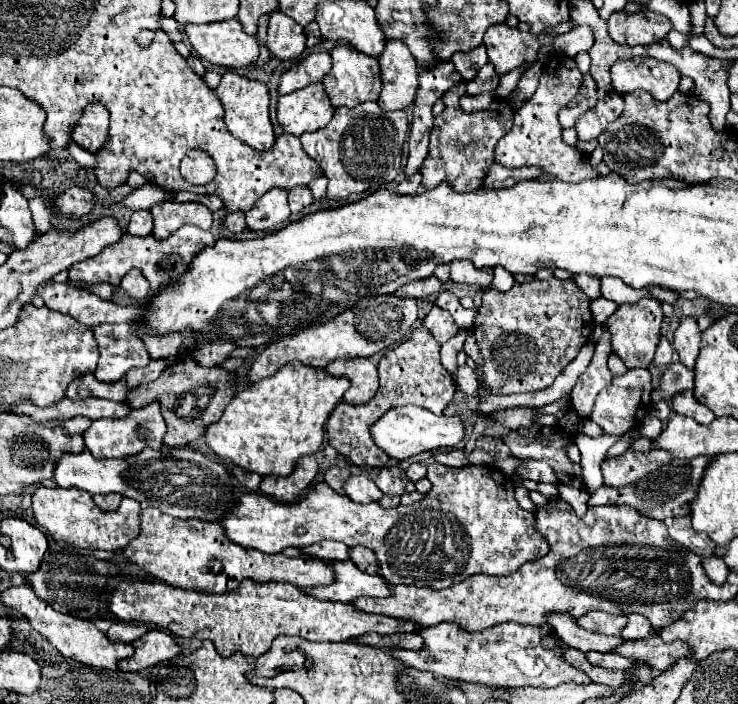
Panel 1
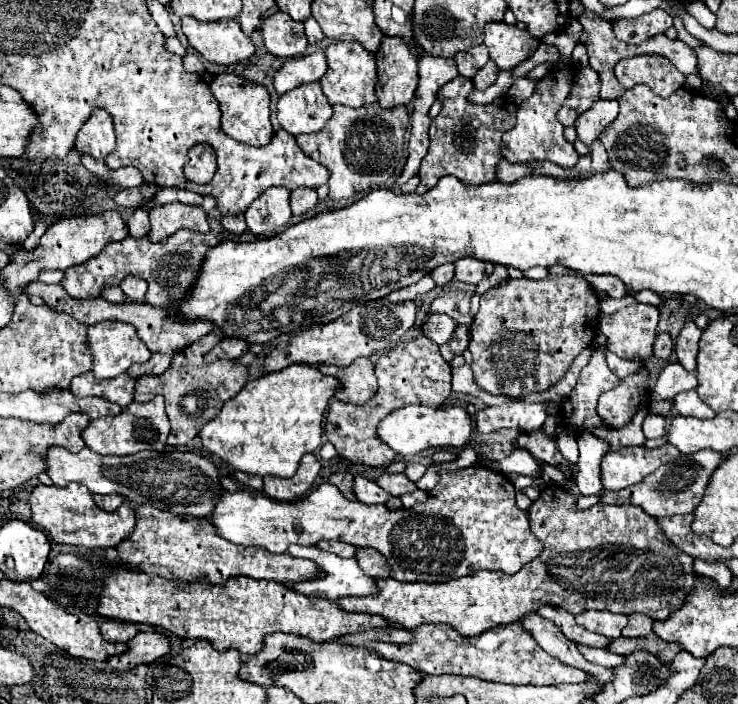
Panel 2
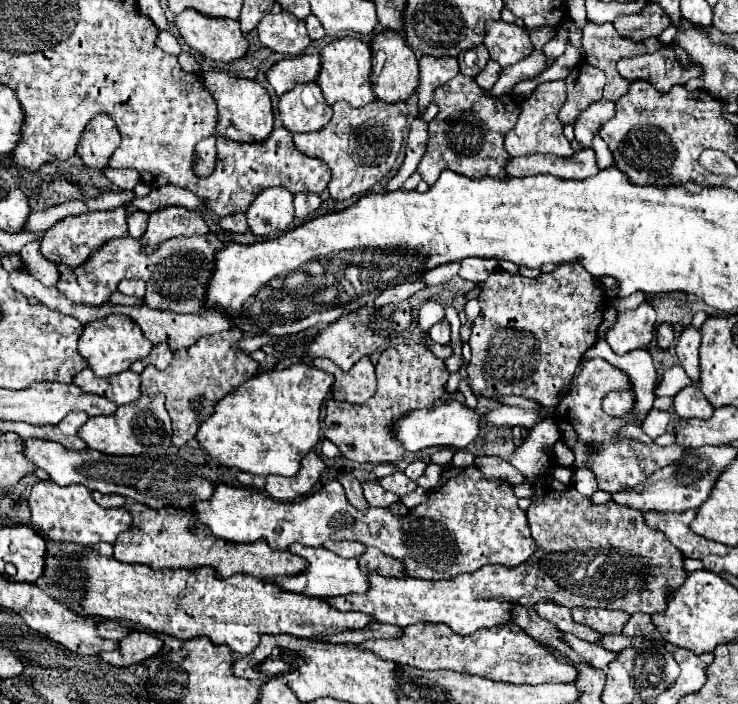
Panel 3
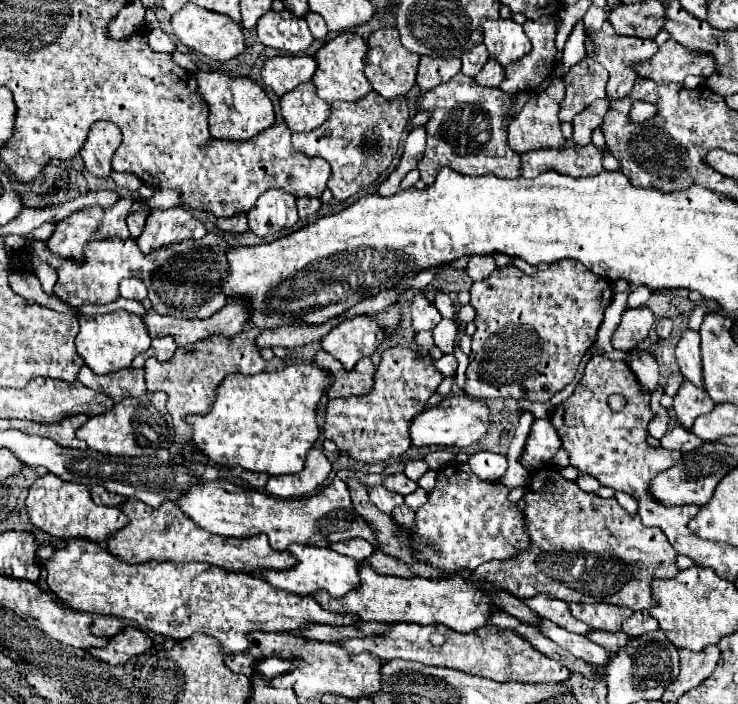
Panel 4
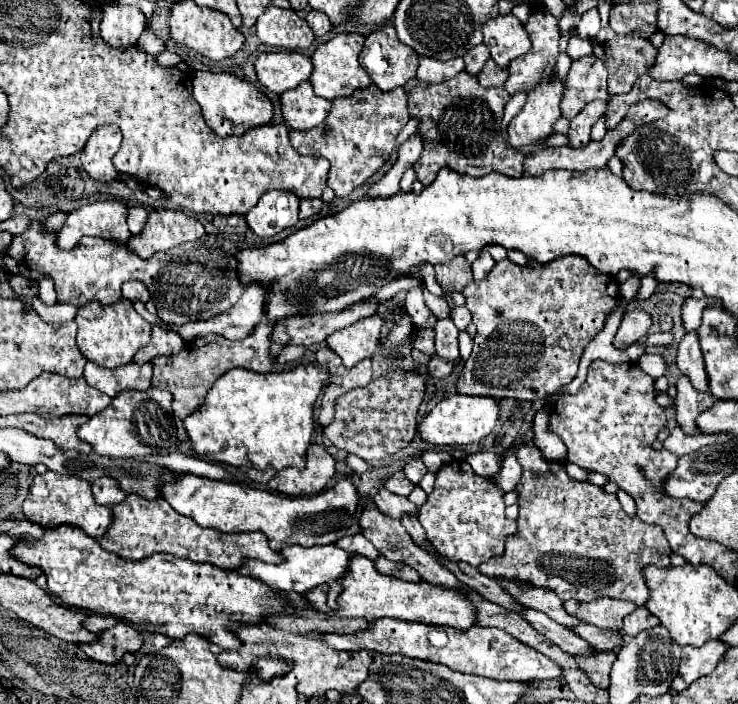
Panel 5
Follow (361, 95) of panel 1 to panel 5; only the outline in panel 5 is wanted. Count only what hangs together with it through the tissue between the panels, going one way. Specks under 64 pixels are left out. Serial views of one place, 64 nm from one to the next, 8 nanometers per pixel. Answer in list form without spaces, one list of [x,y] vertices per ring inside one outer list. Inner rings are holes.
[[[342,32],[336,34],[332,40],[320,44],[316,48],[316,52],[310,56],[312,58],[312,76],[310,76],[310,84],[314,86],[316,96],[326,98],[326,100],[334,100],[338,96],[348,96],[358,88],[366,88],[370,84],[370,76],[368,72],[360,66],[358,62],[358,54],[362,50],[364,44],[364,36],[358,32]]]

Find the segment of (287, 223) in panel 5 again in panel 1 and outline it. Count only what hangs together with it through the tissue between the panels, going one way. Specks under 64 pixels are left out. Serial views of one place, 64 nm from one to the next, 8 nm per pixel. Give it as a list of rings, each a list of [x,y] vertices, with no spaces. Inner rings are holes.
[[[280,188],[268,190],[264,196],[260,196],[246,212],[246,224],[250,230],[258,234],[268,234],[276,232],[280,224],[286,224],[290,218],[290,208],[288,208],[288,192]]]

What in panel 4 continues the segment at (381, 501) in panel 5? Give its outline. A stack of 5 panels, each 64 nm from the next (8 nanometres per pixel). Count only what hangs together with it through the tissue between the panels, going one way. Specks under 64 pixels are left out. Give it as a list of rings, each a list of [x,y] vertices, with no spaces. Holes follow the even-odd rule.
[[[384,486],[368,488],[368,496],[370,496],[370,502],[372,502],[378,510],[382,510],[382,512],[386,512],[386,514],[390,514],[390,516],[392,516],[392,512],[394,512],[396,506],[402,506],[402,504],[404,504],[404,496],[394,494],[394,492],[386,490]]]

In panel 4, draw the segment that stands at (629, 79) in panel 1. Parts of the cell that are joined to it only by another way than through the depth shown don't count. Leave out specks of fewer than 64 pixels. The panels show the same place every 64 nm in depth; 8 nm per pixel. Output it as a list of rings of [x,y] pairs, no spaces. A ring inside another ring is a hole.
[[[672,38],[660,46],[660,50],[652,56],[652,60],[646,60],[636,68],[638,76],[650,78],[656,84],[682,82],[688,74],[708,78],[716,70],[718,64],[712,54],[688,50],[686,46],[678,44]]]

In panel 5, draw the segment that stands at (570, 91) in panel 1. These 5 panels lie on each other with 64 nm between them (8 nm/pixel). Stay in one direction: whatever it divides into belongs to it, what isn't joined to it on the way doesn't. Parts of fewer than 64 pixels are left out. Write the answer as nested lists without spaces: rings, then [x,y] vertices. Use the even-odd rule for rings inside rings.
[[[550,78],[552,80],[542,80],[532,92],[528,92],[524,108],[512,118],[508,126],[512,148],[522,148],[554,134],[552,124],[560,116],[562,84],[558,78],[545,79]]]

